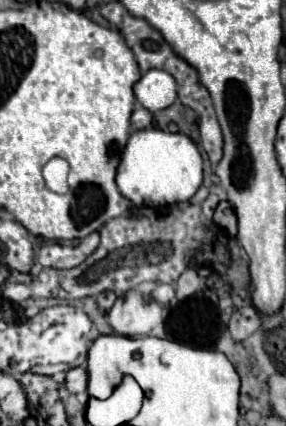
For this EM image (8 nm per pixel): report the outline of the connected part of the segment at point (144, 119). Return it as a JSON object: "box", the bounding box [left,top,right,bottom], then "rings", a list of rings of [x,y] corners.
{"box":[132,107,152,131],"rings":[[[136,107],[132,111],[132,131],[140,131],[140,129],[148,129],[152,125],[152,115],[148,109],[144,107]]]}

